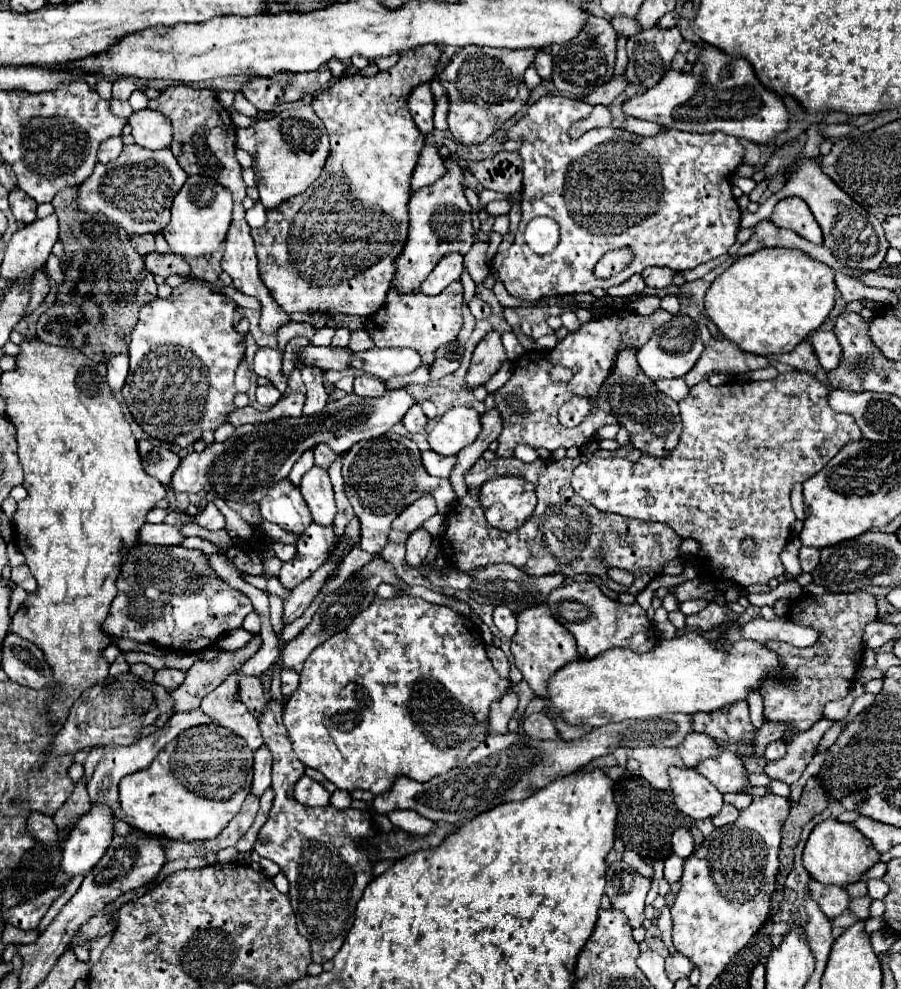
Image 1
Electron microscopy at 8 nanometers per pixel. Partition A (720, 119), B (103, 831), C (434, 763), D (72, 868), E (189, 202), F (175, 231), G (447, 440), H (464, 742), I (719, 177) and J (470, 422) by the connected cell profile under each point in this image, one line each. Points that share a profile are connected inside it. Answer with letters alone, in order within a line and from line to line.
A
B D
C H
E F
G J
I

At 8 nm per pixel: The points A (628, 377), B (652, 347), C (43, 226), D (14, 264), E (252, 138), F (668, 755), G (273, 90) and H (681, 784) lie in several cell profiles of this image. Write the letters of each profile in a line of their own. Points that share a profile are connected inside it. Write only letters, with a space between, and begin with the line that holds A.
A
B
C D
E
F
G
H

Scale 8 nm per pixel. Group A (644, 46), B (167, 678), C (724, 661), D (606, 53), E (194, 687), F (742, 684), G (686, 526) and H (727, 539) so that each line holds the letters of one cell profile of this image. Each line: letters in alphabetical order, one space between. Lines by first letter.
A
B
C F
D
E
G H

